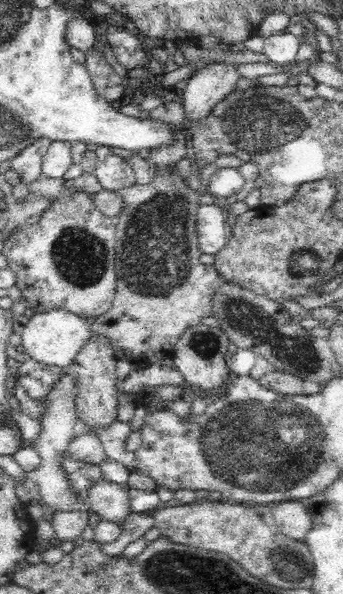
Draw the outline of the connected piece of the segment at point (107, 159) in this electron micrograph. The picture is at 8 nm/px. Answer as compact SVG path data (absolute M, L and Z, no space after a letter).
M99 146L94 149L97 165L93 175L107 191L122 190L136 181L135 171L128 165L125 158L112 152L112 148Z

